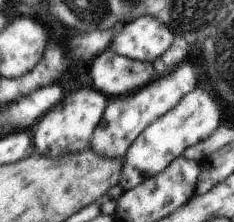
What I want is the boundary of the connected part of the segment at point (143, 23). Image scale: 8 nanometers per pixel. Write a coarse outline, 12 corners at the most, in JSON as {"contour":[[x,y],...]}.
{"contour":[[139,17],[113,36],[115,54],[159,60],[175,34],[153,17]]}

